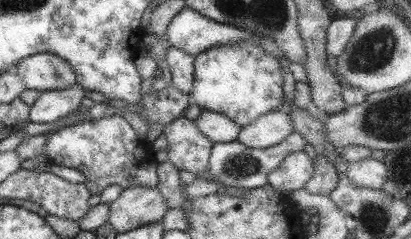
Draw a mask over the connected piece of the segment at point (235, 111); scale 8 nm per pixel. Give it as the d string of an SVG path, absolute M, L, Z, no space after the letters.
M258 39L236 46L220 44L208 48L193 57L193 64L195 83L188 97L201 111L223 114L241 127L262 114L282 108L284 72L280 70L280 61L260 48Z

